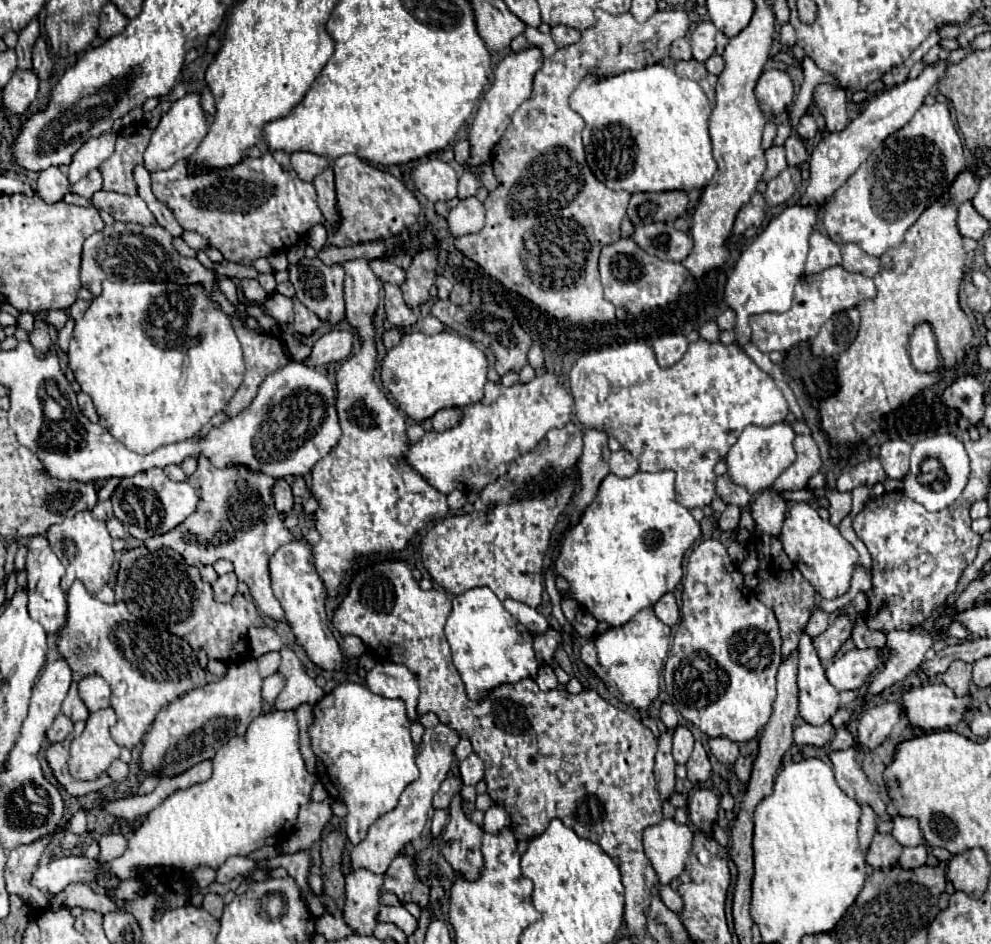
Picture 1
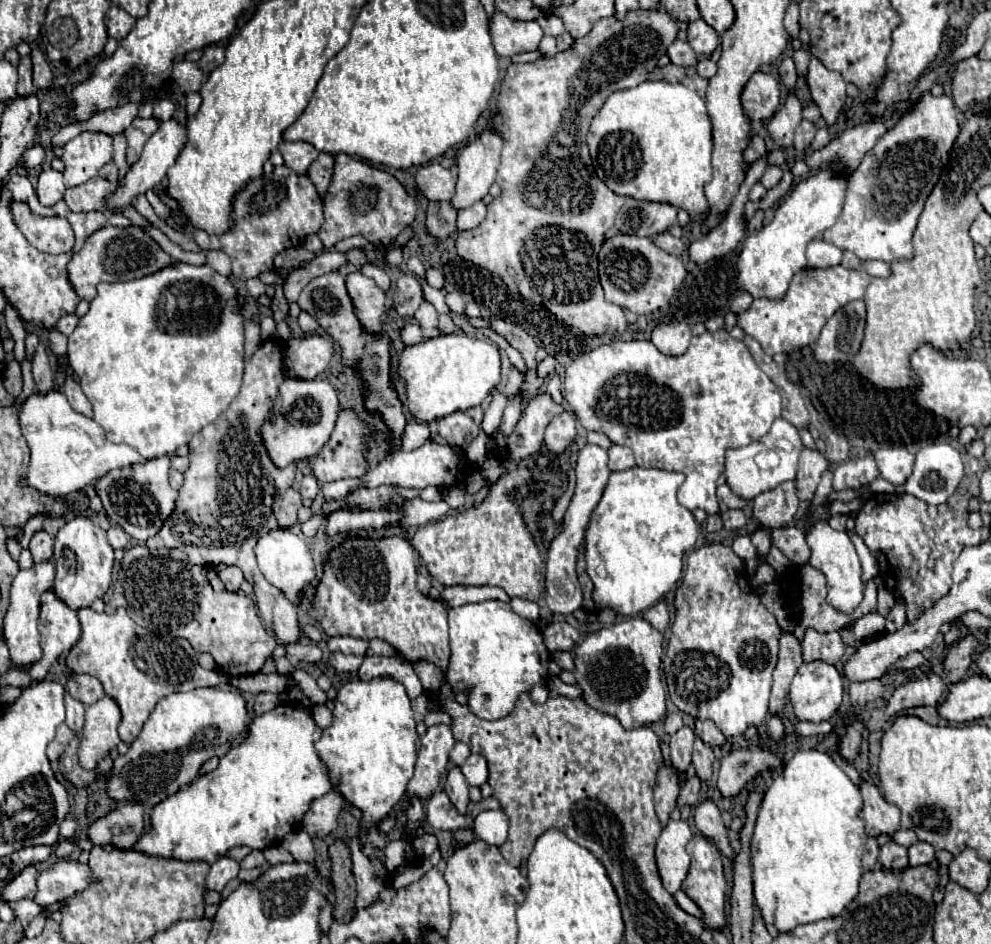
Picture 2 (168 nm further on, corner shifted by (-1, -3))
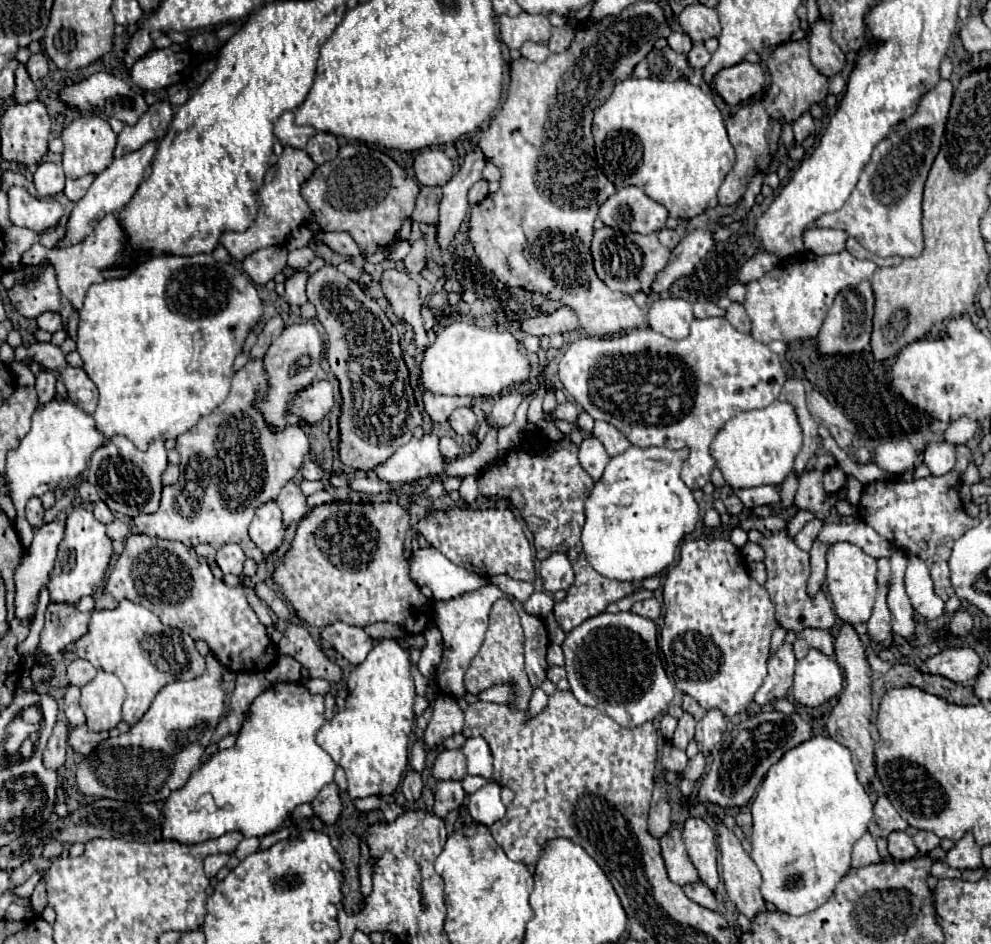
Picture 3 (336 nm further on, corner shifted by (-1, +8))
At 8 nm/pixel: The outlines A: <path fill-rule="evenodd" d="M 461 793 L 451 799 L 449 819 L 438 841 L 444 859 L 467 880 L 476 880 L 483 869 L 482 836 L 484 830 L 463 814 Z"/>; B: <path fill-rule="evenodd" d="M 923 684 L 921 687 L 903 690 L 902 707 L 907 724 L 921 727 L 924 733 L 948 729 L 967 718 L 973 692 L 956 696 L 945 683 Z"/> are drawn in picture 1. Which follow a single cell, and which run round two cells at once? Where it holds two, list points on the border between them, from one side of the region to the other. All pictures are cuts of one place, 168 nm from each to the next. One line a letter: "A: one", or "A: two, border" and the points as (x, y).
A: one
B: one

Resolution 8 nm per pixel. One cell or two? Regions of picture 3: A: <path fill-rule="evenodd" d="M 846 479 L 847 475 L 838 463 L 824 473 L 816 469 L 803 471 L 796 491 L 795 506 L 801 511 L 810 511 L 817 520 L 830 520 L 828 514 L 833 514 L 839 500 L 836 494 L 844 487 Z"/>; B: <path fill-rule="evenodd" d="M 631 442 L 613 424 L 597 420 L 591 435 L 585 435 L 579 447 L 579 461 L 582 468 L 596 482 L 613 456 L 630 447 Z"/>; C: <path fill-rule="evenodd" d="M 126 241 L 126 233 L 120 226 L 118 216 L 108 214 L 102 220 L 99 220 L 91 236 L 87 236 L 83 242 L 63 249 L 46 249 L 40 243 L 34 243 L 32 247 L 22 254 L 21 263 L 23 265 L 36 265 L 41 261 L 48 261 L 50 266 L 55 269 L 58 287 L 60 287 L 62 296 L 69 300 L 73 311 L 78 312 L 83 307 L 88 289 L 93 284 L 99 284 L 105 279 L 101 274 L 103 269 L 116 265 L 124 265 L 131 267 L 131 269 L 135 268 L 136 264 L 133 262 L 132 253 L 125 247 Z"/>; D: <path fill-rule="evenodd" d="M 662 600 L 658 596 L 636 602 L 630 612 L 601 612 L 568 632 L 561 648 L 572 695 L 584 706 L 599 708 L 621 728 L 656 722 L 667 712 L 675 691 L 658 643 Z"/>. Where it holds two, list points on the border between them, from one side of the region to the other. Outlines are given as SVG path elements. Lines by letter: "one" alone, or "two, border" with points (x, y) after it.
A: two, border (823, 473), (823, 489), (835, 496)
B: two, border (591, 435), (603, 445), (605, 451), (611, 456)
C: one
D: two, border (630, 611), (644, 617), (657, 622)

